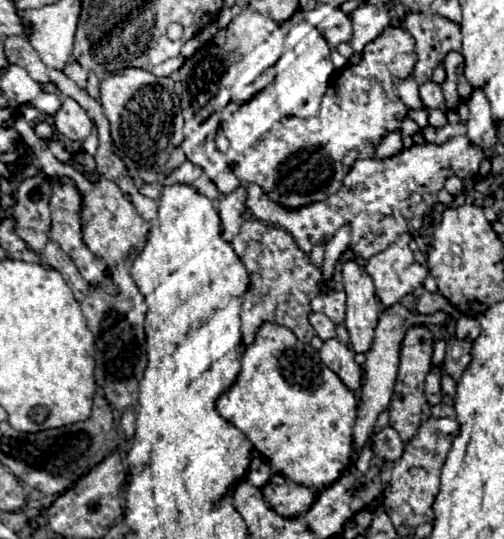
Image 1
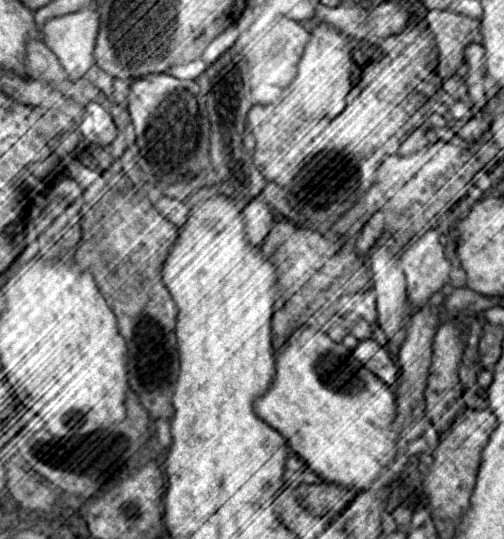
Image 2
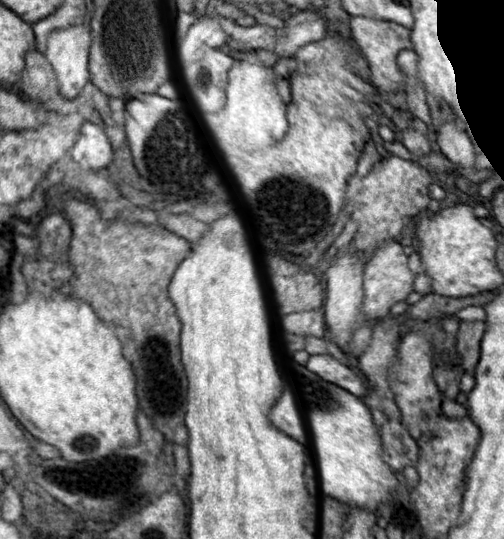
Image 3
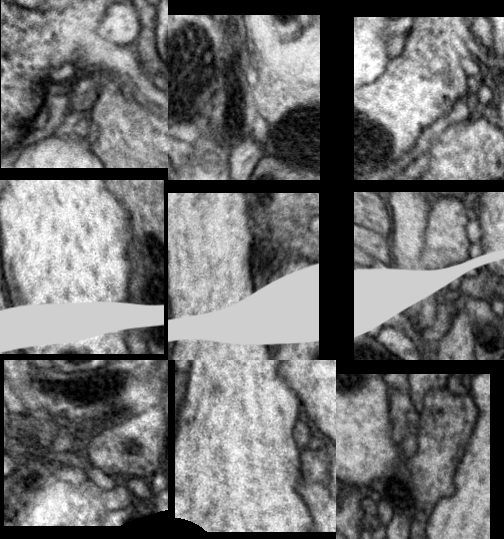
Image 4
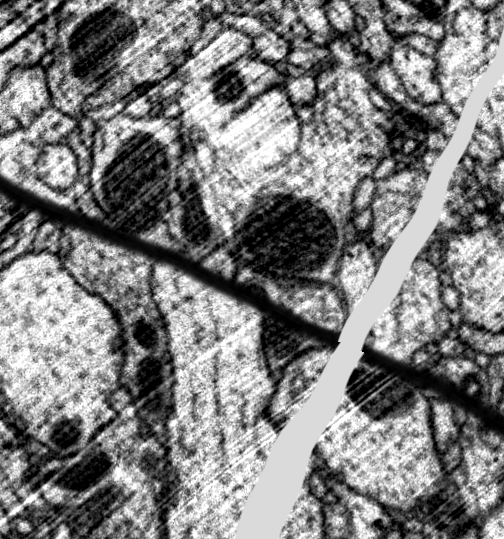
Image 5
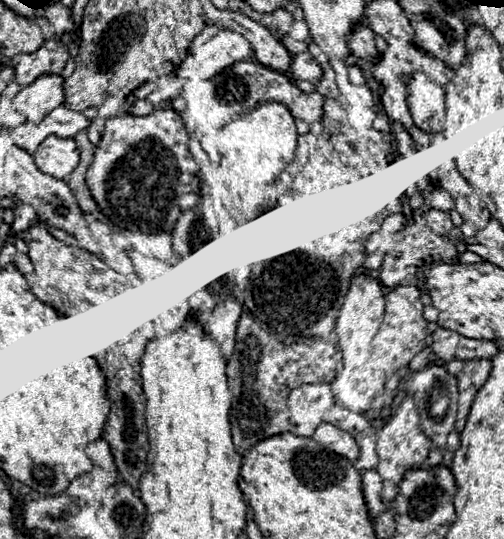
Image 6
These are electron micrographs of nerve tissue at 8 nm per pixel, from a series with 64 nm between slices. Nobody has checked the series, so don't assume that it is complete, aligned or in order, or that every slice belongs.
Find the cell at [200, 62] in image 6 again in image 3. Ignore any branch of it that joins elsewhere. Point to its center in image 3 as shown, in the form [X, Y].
[205, 33]

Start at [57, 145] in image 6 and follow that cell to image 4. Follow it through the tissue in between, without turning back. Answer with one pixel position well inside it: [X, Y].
[119, 25]

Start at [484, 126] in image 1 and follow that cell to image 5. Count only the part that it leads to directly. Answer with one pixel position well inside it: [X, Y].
[502, 180]

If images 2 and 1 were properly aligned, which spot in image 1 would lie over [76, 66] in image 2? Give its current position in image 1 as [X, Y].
[53, 59]

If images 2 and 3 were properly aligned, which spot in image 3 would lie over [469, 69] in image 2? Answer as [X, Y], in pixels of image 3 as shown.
[405, 77]

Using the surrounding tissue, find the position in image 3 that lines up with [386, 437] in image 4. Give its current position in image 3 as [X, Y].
[385, 463]

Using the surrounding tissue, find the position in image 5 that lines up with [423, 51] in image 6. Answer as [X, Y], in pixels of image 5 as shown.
[406, 28]

